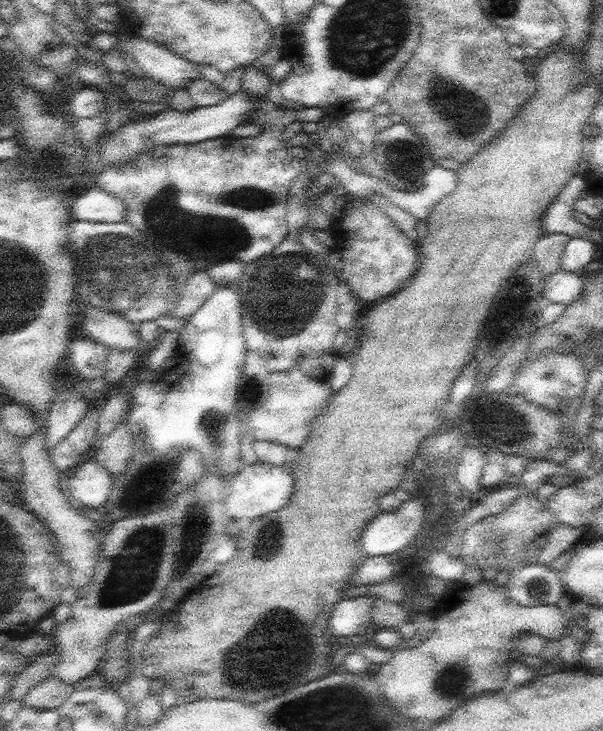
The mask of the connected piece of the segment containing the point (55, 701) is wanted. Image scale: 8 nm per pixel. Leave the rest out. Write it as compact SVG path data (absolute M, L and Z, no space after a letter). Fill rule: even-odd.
M56 677L42 680L24 695L21 707L42 710L59 708L74 689L76 689L76 682L70 684Z

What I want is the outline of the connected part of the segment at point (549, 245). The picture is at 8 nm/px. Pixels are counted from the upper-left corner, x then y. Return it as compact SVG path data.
M561 233L544 236L536 242L533 256L536 264L540 266L543 283L546 282L546 278L550 278L550 274L561 268L561 258L570 240L566 234Z

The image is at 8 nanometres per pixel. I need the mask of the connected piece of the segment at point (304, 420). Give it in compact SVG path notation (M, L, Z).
M294 366L286 372L271 373L269 384L268 399L241 420L242 434L249 430L254 436L253 442L277 442L286 445L293 454L308 442L312 425L322 413L322 409L326 409L328 401L332 401L334 390L328 379L320 380L306 376L299 366Z

